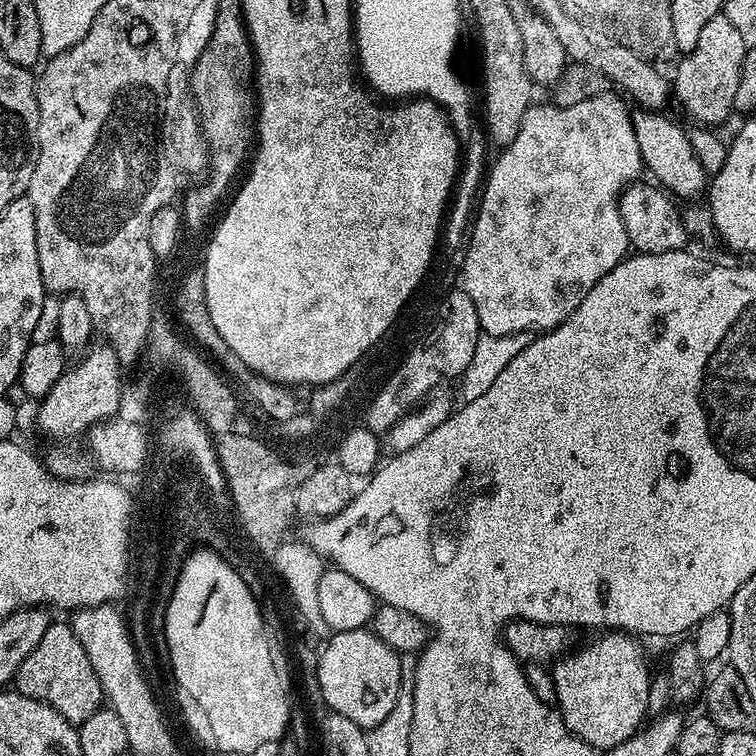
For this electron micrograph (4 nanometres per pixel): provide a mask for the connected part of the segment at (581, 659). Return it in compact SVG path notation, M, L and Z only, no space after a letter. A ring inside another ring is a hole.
M608 630L597 636L600 637L585 648L577 647L555 661L551 673L556 691L555 707L564 725L585 744L607 750L626 742L645 723L650 671L639 639L619 630Z

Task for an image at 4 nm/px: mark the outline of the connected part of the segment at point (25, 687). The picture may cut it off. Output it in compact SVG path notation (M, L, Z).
M53 622L46 634L42 634L42 642L38 642L34 654L30 654L30 658L22 662L14 688L23 696L46 702L54 710L58 710L62 718L77 726L105 703L104 691L94 674L94 666L90 666L86 650L67 623Z

